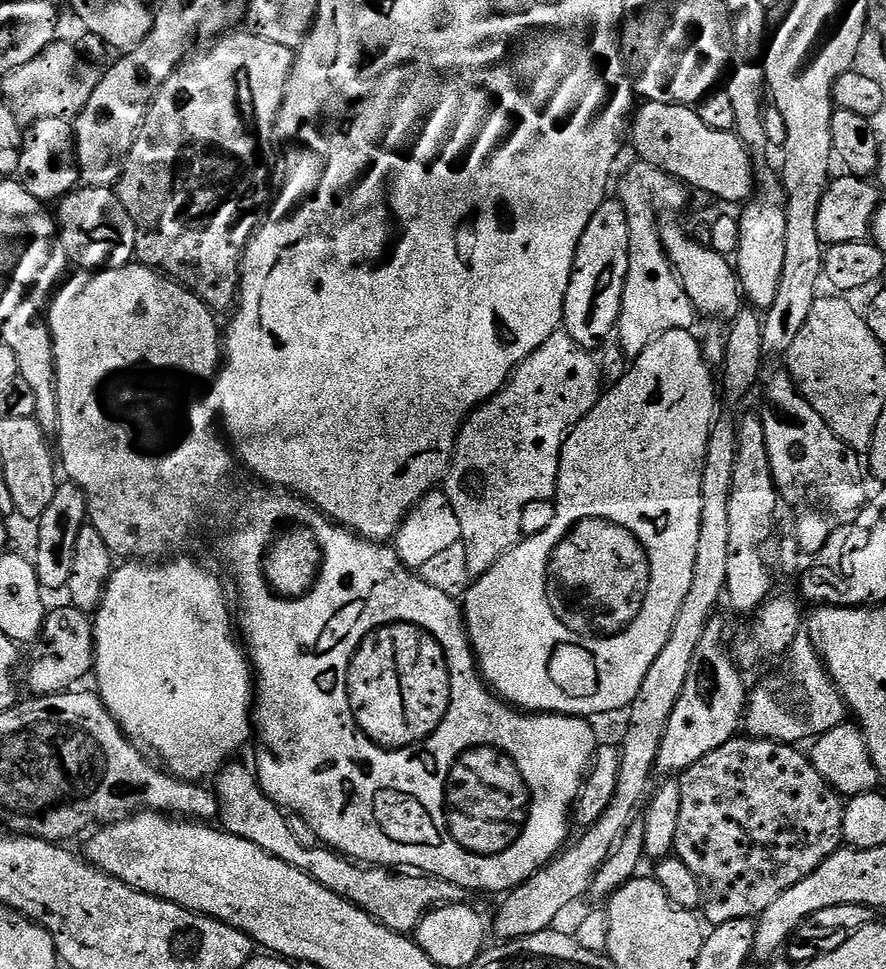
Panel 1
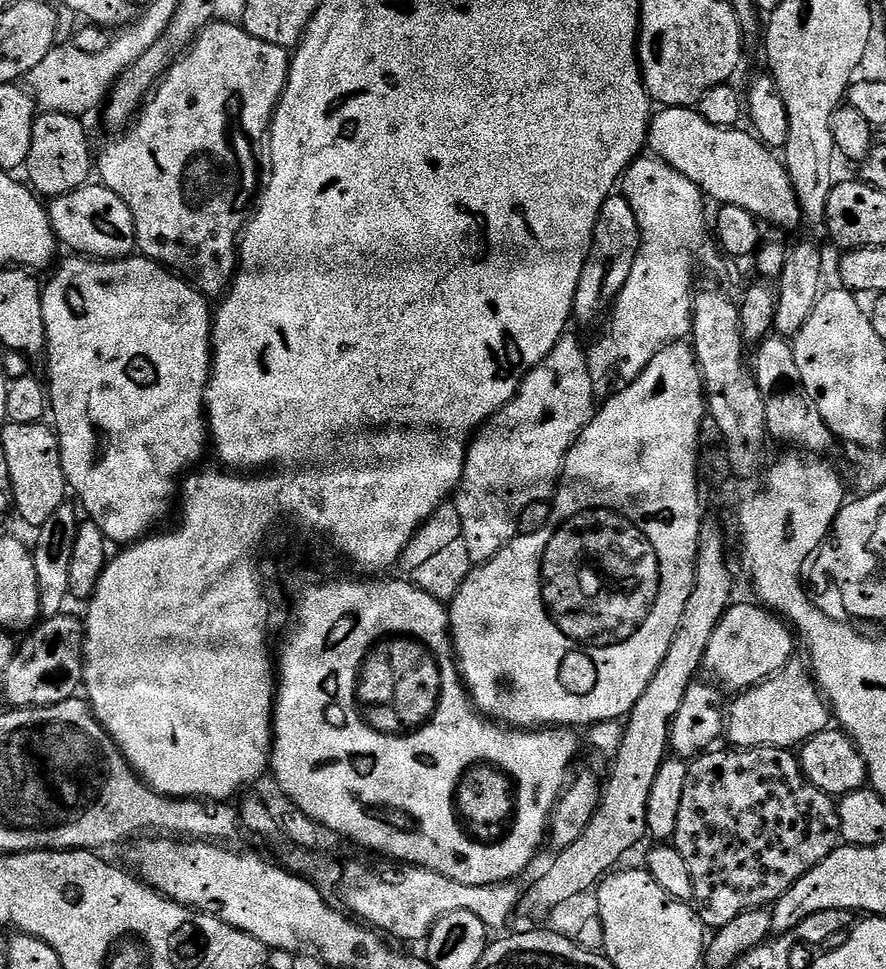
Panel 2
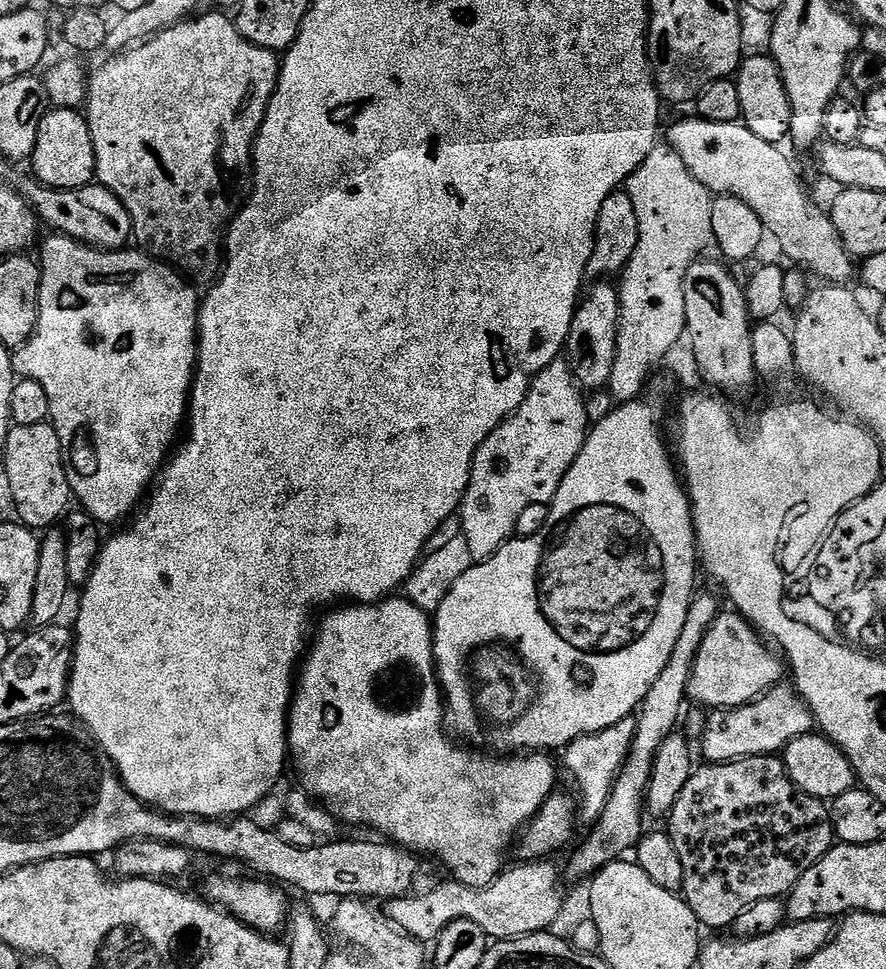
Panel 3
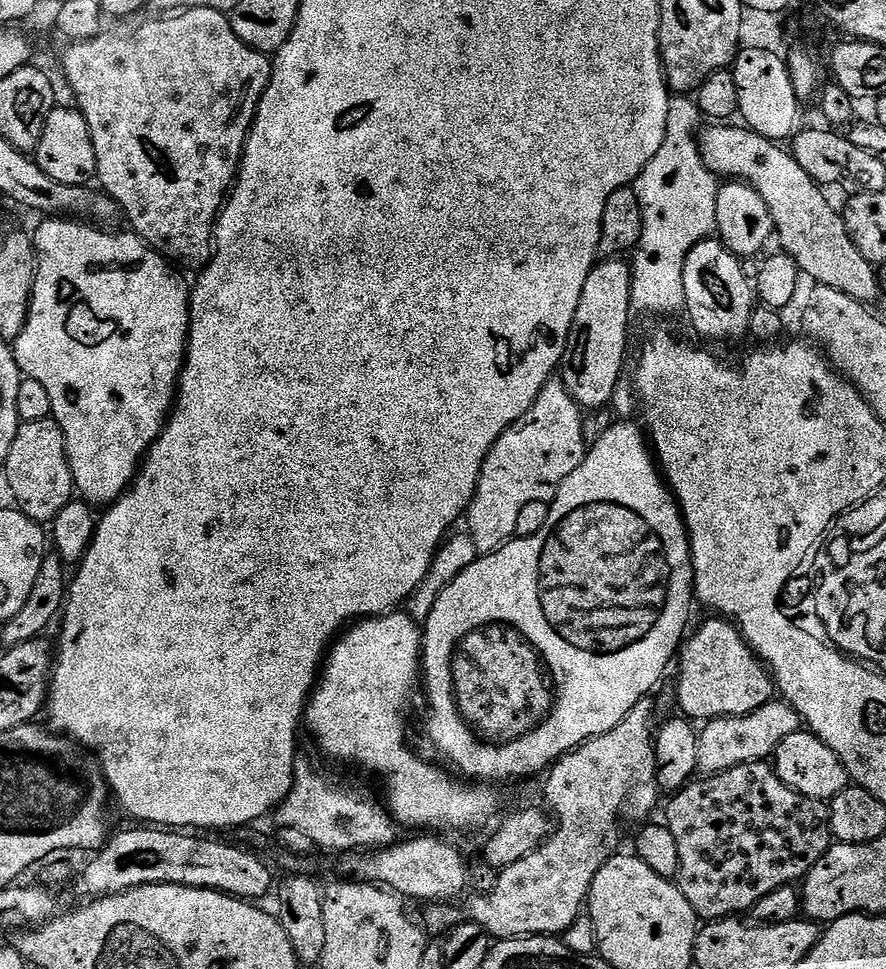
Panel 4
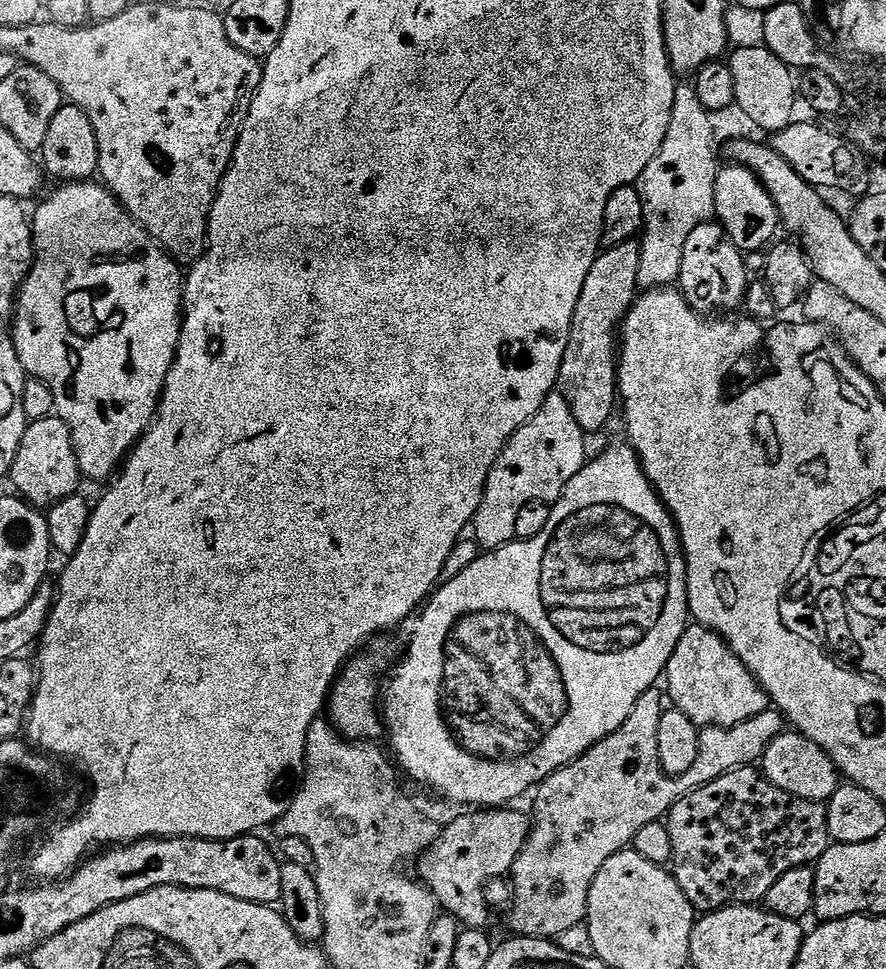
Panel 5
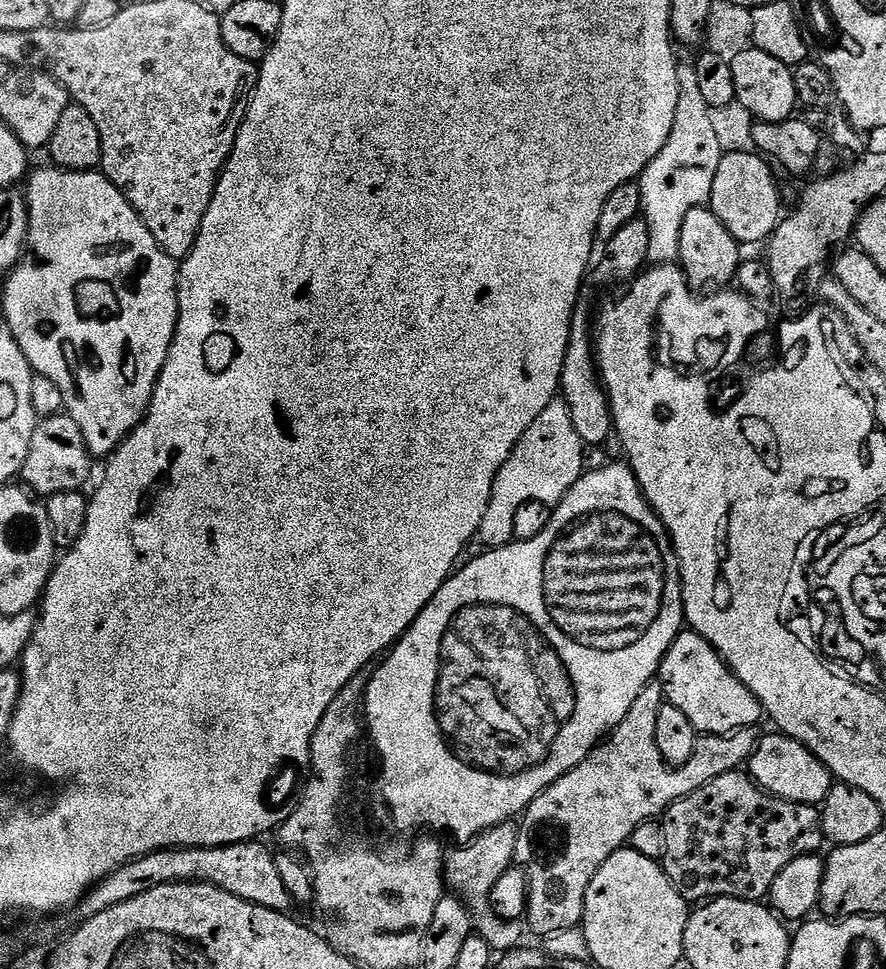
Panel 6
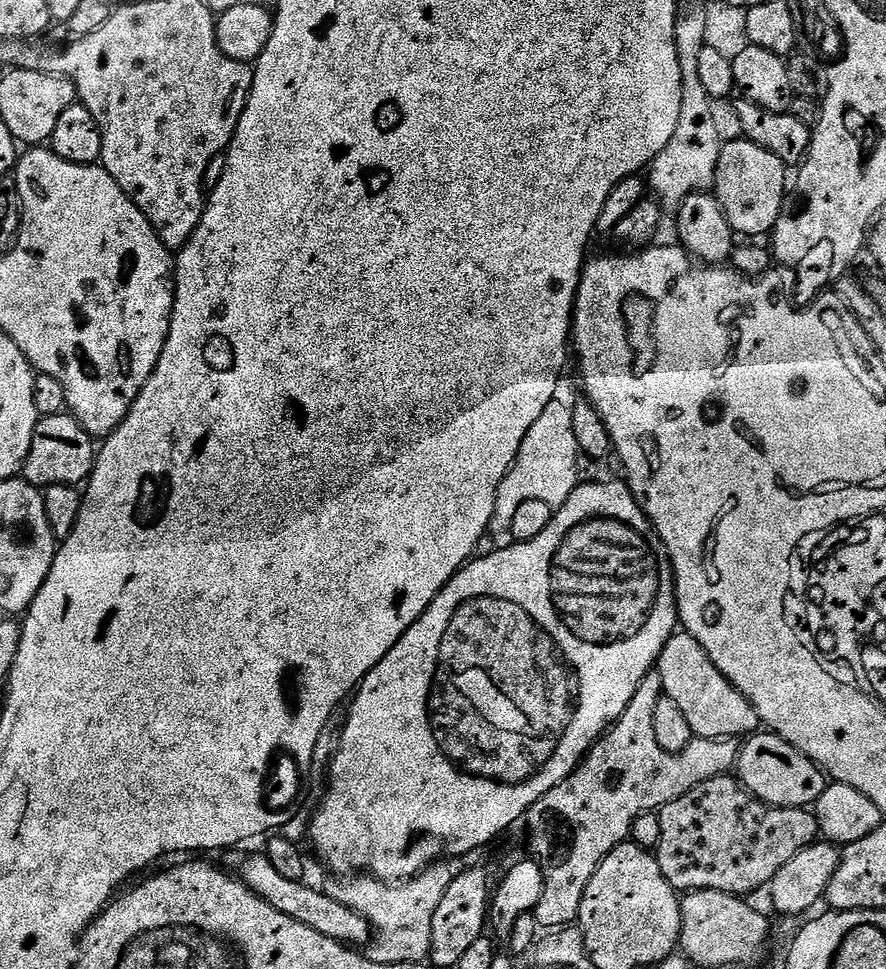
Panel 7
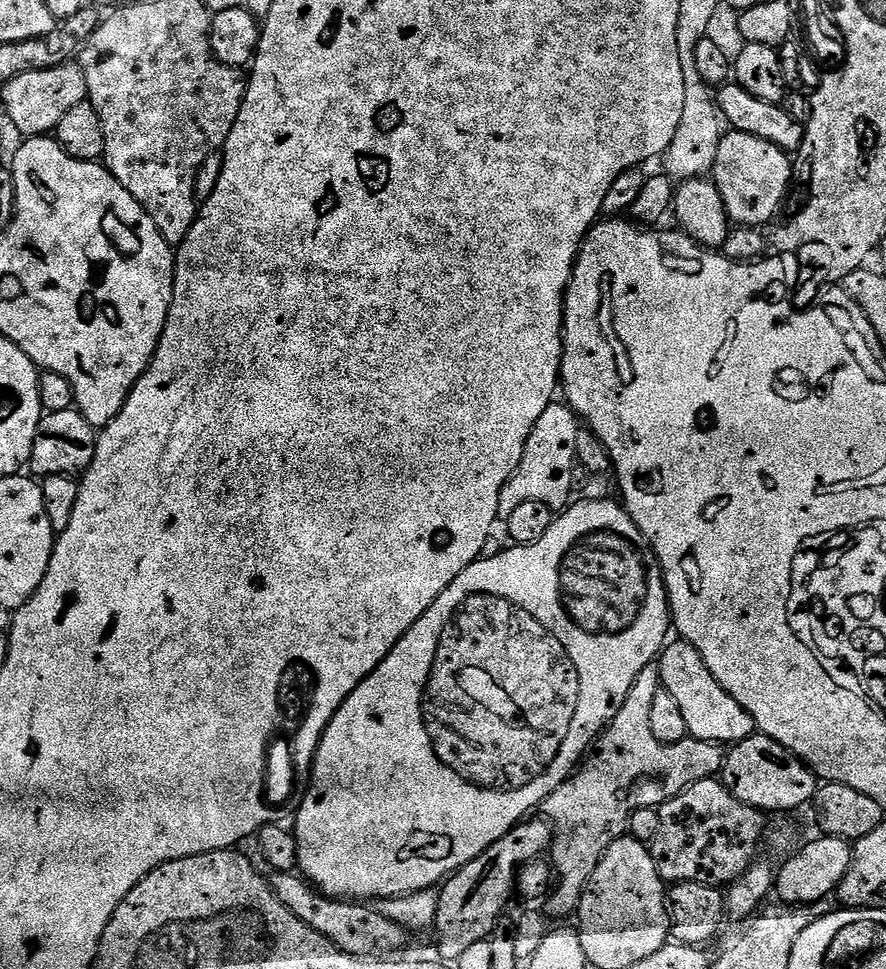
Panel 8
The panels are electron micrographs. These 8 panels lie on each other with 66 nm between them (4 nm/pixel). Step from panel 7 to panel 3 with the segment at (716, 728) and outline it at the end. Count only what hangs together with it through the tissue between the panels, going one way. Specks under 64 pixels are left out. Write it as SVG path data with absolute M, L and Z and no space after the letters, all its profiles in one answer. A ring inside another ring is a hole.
M724 610L712 623L706 638L702 638L702 646L690 674L688 694L693 701L696 699L698 703L705 704L700 706L708 710L737 708L757 700L764 692L781 683L785 676L786 664L781 653L769 647L739 612Z

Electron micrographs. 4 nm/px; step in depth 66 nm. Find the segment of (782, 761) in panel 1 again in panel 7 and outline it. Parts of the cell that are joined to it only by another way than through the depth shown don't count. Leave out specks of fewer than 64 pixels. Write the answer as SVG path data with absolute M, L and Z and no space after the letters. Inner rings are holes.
M732 774L710 778L710 782L694 786L690 794L682 794L682 798L659 809L658 815L662 822L662 838L658 838L654 855L666 882L670 882L670 886L680 894L718 890L731 896L751 897L751 892L759 888L767 889L774 874L778 874L778 870L782 870L782 866L786 866L794 854L817 843L820 836L815 811L808 808L779 808L762 802Z

